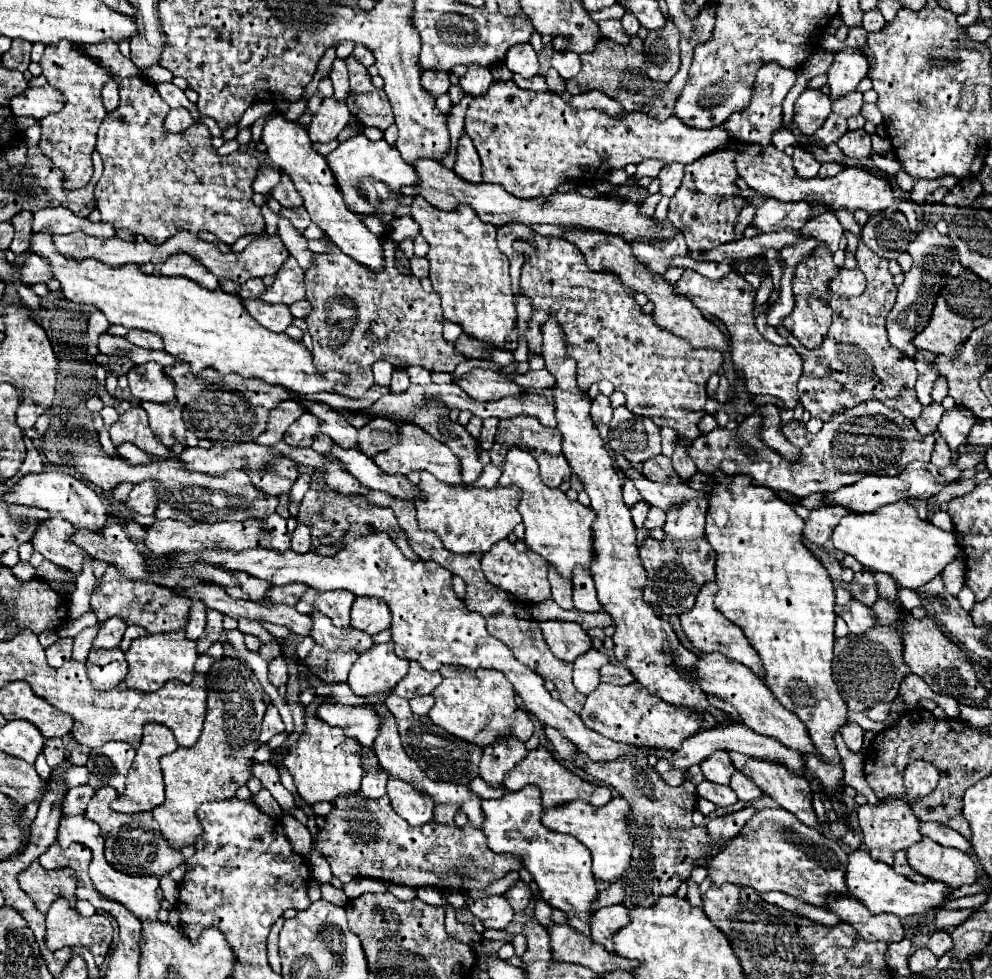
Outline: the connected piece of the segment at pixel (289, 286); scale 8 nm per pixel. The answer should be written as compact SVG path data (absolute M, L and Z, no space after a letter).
M289 256L285 260L285 264L281 266L281 270L275 276L273 288L269 286L263 294L261 300L269 302L269 304L295 304L299 300L305 300L305 272L299 268L297 260L293 256Z

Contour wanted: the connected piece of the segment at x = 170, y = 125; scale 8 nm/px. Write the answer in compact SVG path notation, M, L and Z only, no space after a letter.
M173 108L173 110L169 110L169 114L165 118L165 128L169 132L185 132L193 124L195 124L195 120L191 118L189 110L185 110L185 108Z

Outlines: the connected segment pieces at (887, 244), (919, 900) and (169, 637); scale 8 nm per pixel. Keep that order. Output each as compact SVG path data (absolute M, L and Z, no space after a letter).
M901 212L875 214L863 228L861 240L879 256L893 260L907 250L911 242L911 228Z
M853 850L849 854L845 884L849 888L849 894L855 900L859 900L861 904L865 904L873 914L889 912L889 914L895 914L899 918L915 916L915 914L927 914L929 908L943 906L949 892L951 892L947 884L941 884L935 880L927 880L925 884L915 884L909 878L897 874L889 864L873 860L869 856L869 852L865 852L865 850Z
M163 632L163 634L151 634L151 636L133 640L131 648L125 652L125 660L129 664L129 672L127 672L127 678L119 684L119 688L155 692L167 680L181 680L185 684L193 680L197 648L195 648L195 642L185 636L185 632Z

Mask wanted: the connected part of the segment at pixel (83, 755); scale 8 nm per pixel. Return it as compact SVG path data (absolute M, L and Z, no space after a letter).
M75 746L73 750L71 750L71 754L67 756L67 760L69 762L73 762L73 764L85 764L85 760L87 760L87 756L89 756L89 748L85 748L85 746Z

